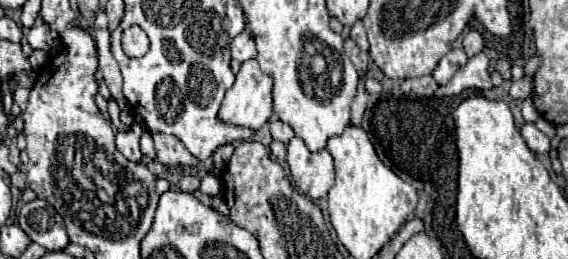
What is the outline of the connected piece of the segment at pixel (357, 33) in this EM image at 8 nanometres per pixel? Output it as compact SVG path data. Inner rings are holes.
M358 20L358 22L352 26L350 38L352 38L364 52L368 50L368 38L366 38L366 30L364 30L364 26L362 26L362 20Z

